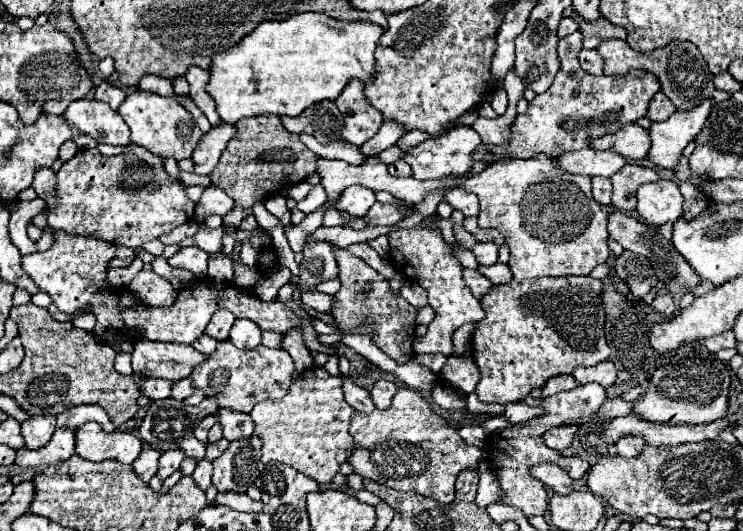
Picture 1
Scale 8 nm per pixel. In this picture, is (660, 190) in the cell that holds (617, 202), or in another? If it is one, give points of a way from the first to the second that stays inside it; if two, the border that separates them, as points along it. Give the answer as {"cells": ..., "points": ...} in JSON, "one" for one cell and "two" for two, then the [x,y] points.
{"cells":"two","points":[[636,210],[636,193],[638,187],[641,187],[643,184],[646,183],[659,181],[661,179]]}

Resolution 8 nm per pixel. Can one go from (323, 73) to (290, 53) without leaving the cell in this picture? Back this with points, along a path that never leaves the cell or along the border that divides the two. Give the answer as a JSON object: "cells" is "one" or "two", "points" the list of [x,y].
{"cells":"one","points":[[305,58]]}

